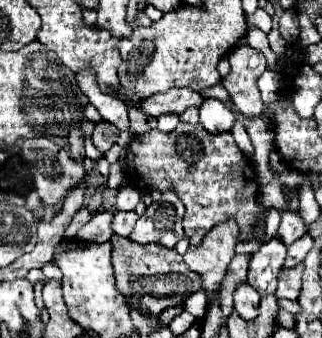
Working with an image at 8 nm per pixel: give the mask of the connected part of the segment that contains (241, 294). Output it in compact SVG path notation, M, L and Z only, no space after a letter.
M243 283L237 287L235 291L235 311L245 319L245 321L253 321L259 315L259 293L253 291L251 285Z

